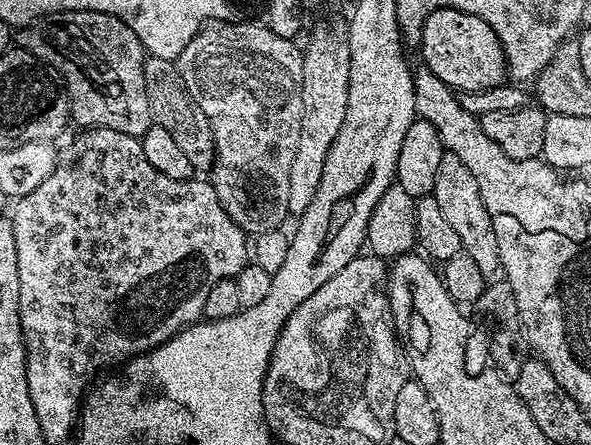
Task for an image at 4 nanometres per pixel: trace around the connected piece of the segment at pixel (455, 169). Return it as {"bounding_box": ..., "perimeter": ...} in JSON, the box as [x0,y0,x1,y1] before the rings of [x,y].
{"bounding_box":[432,152,499,275],"perimeter":[[[443,152],[440,159],[440,171],[436,171],[436,187],[432,194],[436,203],[440,203],[440,211],[448,218],[448,223],[460,235],[462,252],[480,267],[480,271],[487,275],[499,272],[498,240],[496,231],[492,231],[492,219],[488,215],[488,207],[484,207],[484,199],[480,199],[480,187],[476,187],[476,179],[456,155]]]}

